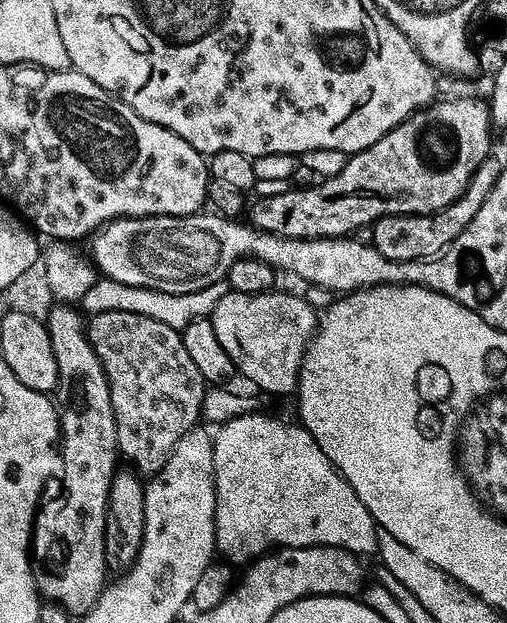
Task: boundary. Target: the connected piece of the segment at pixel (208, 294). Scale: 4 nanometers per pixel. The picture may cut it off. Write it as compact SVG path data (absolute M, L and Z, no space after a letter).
M101 278L91 287L80 303L83 310L91 316L101 315L104 312L132 312L150 317L151 320L161 321L170 328L183 331L193 320L211 316L218 301L231 294L231 291L227 280L215 283L198 294L170 295L140 287L128 287L112 279Z

